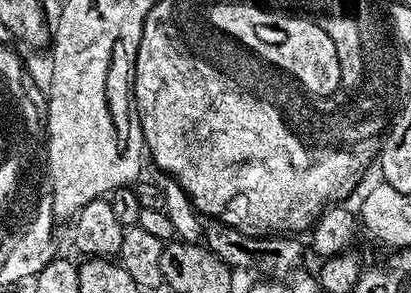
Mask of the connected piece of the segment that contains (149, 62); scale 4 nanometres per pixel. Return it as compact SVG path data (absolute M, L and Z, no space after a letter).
M147 18L144 22L144 30L140 34L140 46L136 50L136 62L134 63L134 106L138 110L144 148L149 159L150 156L154 159L155 166L160 171L166 172L162 174L175 180L190 195L195 208L203 217L224 223L247 234L302 234L302 231L305 233L313 227L314 221L318 219L325 208L331 207L335 202L346 202L346 199L357 190L358 183L361 182L362 175L366 172L366 167L369 164L371 167L372 164L372 152L369 147L358 146L354 148L355 152L350 152L349 147L343 146L337 154L335 152L326 154L322 150L302 152L302 148L298 148L298 140L294 140L294 136L290 136L290 132L286 132L286 128L282 128L282 120L278 120L278 116L274 116L274 108L266 108L266 104L258 104L250 97L241 96L241 92L237 92L231 84L226 84L226 80L222 80L222 76L218 76L218 73L210 72L210 69L198 64L195 60L182 56L182 52L178 52L179 41L175 37L170 37L166 33L165 26L154 19Z

